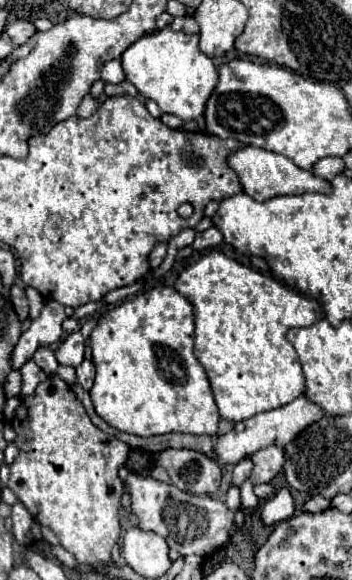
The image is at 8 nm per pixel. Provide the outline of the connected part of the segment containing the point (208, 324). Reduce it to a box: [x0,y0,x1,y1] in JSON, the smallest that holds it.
[175,250,327,422]

